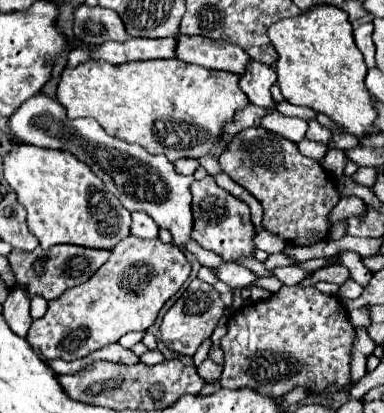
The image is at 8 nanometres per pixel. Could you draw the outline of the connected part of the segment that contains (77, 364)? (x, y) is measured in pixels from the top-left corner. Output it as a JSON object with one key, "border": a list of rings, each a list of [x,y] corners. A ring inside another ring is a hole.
{"border":[[[33,347],[33,351],[39,355],[39,359],[41,361],[45,361],[47,365],[49,365],[49,369],[53,371],[53,373],[57,373],[57,375],[63,375],[63,373],[77,373],[77,371],[81,371],[83,369],[83,359],[79,359],[79,361],[71,361],[71,363],[65,363],[65,361],[61,361],[61,359],[55,359],[55,361],[47,361],[41,353],[39,353],[39,349],[35,349]]]}

